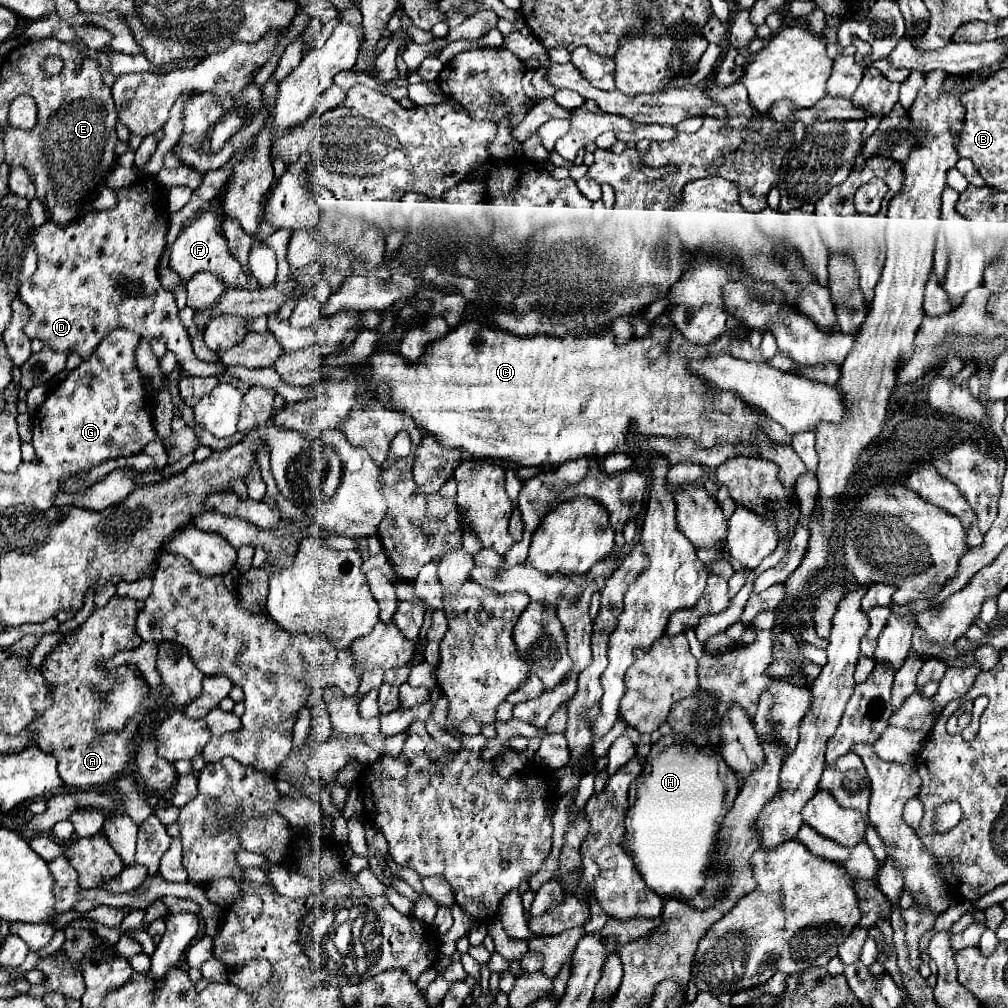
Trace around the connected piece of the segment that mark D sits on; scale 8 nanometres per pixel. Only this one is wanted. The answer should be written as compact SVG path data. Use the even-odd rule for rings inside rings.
M141 177L137 183L117 189L117 205L113 209L85 213L73 225L65 227L49 221L35 231L33 241L39 257L37 271L31 279L23 281L19 289L19 299L31 309L31 319L25 327L25 335L29 339L39 339L53 351L77 353L83 361L87 361L87 357L95 353L99 341L103 341L111 329L131 329L139 333L139 337L165 341L165 347L175 353L177 361L185 363L187 375L219 377L225 371L219 363L203 363L195 357L187 329L181 325L175 297L159 283L157 267L165 251L165 235L169 229L167 193L169 189L159 185L155 177Z

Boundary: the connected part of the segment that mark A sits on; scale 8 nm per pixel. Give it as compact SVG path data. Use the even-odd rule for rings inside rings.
M111 599L105 607L97 609L79 629L65 635L65 641L41 665L41 673L53 689L53 705L37 717L29 729L37 731L37 741L47 753L55 753L59 761L59 775L71 787L95 787L113 781L131 759L133 735L139 717L121 733L101 735L95 729L95 717L101 707L103 691L109 681L103 679L103 663L123 649L135 649L143 639L135 631L137 607L133 599Z

